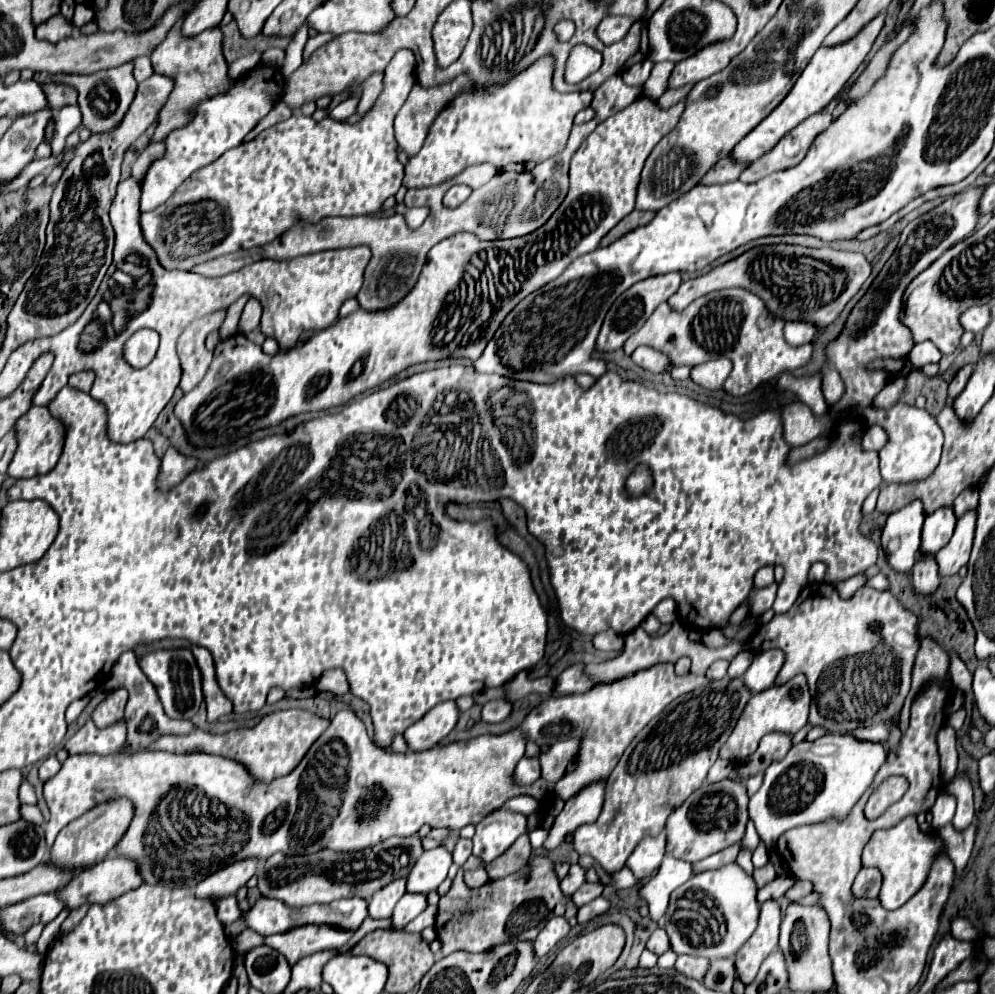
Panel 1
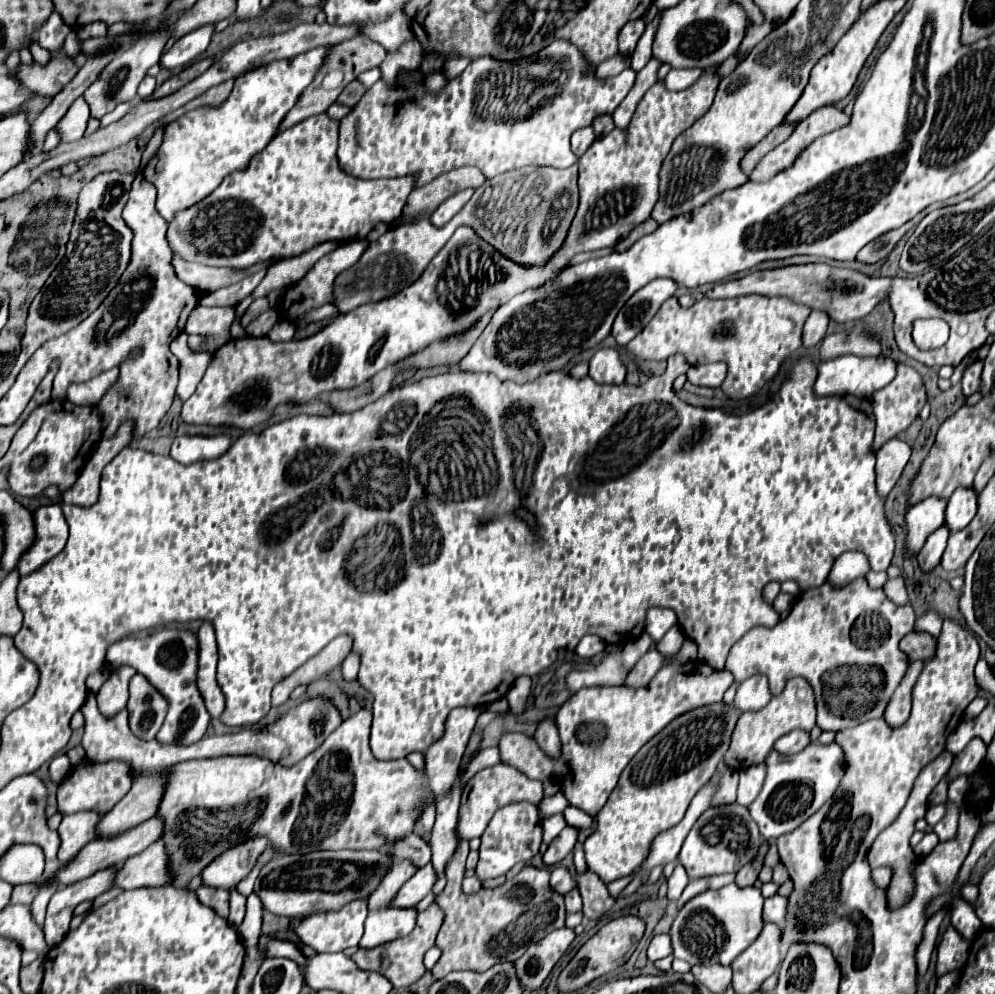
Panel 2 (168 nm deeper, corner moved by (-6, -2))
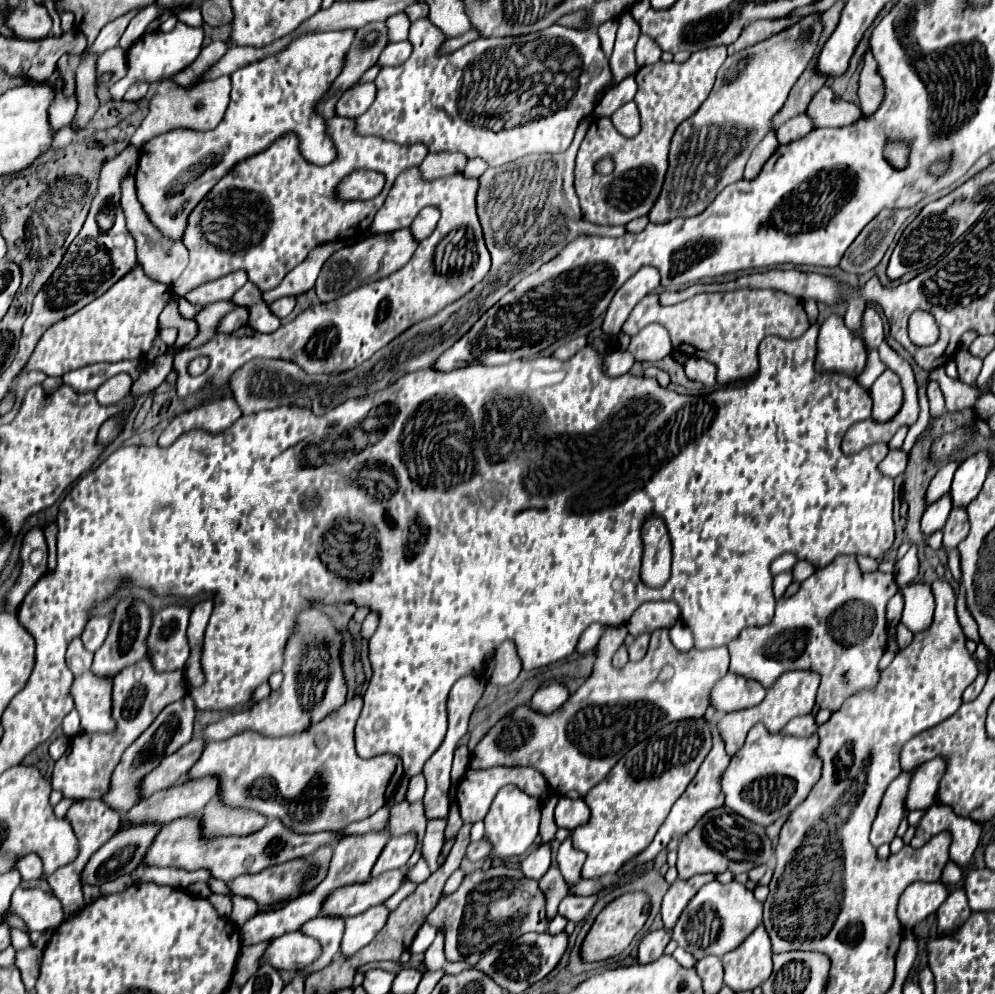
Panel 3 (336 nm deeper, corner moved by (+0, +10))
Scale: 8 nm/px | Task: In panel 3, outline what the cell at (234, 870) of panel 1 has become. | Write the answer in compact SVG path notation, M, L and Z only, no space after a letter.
M220 796L208 802L202 812L202 826L206 836L244 836L260 830L268 818L248 808L234 808L222 802Z

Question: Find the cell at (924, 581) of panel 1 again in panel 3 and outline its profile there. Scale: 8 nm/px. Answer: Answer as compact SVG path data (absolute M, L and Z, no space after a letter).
M944 494L934 504L928 504L928 508L922 516L922 534L930 536L936 530L940 530L946 524L946 518L948 518L950 510L952 510L952 496L950 494Z

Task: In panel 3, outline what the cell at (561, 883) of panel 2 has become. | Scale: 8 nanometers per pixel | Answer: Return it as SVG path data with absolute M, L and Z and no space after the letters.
M550 866L550 870L540 878L538 886L546 896L546 916L548 916L548 920L552 920L556 916L560 900L564 896L568 896L568 886L556 866Z

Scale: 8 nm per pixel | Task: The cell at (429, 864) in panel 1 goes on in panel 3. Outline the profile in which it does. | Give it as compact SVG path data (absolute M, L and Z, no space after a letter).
M388 870L366 882L348 884L330 892L322 904L322 916L330 918L350 918L364 912L370 906L388 900L404 882L402 870Z

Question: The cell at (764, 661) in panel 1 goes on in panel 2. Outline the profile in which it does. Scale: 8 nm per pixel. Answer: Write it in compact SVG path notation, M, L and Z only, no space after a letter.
M754 674L738 686L734 706L740 712L760 710L770 702L770 698L772 698L772 692L768 688L768 678L764 674Z

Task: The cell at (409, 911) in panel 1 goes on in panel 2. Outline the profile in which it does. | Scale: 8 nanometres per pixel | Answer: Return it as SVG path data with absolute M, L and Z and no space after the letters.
M386 908L382 912L370 912L366 918L366 930L360 946L374 948L378 944L408 936L416 926L416 908Z

